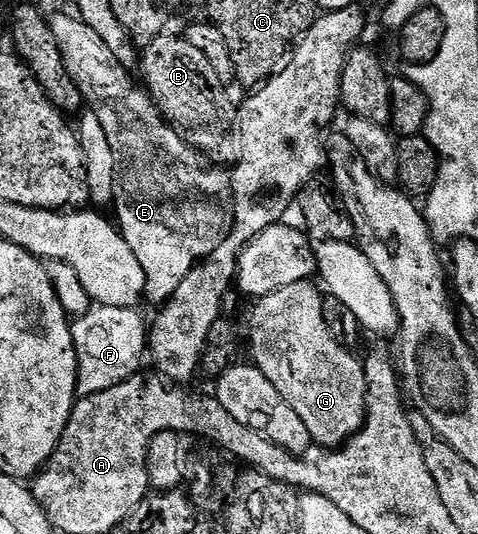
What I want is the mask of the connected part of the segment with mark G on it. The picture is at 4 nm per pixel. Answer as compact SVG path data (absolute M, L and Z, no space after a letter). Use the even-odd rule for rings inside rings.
M315 281L298 284L286 284L270 296L255 299L252 315L248 318L248 342L252 345L252 358L257 370L260 370L278 388L282 400L298 412L302 424L310 432L313 443L324 448L339 448L348 439L353 438L364 426L368 409L366 408L366 376L364 363L355 358L353 351L340 346L338 340L330 334L323 319L323 300L325 295Z

